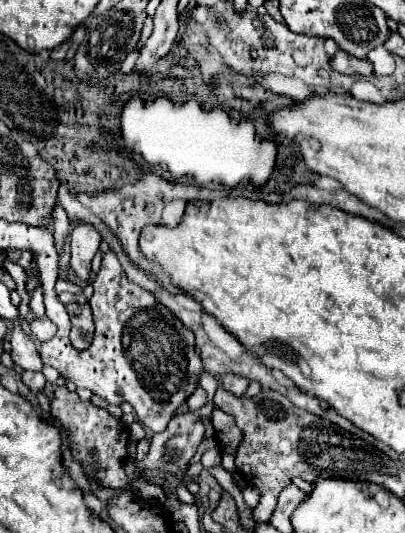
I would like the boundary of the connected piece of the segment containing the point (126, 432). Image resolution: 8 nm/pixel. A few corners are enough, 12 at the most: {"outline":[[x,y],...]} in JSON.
{"outline":[[66,387],[52,413],[72,457],[102,489],[128,483],[130,429]]}

